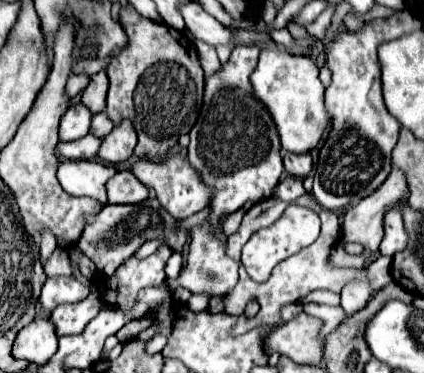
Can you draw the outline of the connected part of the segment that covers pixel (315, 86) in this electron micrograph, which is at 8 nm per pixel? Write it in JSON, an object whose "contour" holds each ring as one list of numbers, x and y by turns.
{"contour":[[271,46,261,50,259,64,251,74,251,82,257,98,261,98,261,102,273,114,281,136,281,148,293,154,311,152,323,138,323,132,331,120,323,102,325,86,319,80,319,68,315,62,307,56,291,56]]}

